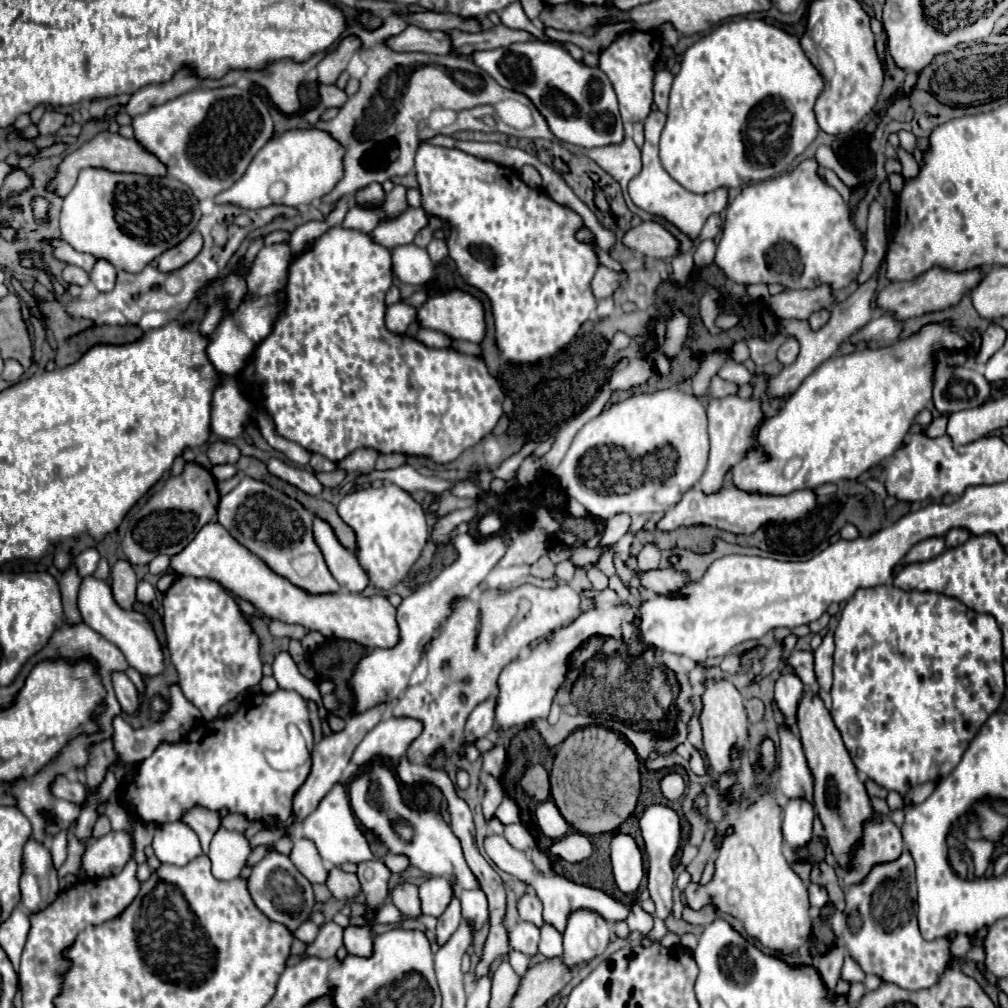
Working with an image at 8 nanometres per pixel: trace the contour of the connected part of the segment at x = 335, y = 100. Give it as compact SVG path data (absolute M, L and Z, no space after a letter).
M318 83L318 93L320 93L320 101L326 107L342 107L348 99L348 95L344 91L340 91L336 85L324 85Z

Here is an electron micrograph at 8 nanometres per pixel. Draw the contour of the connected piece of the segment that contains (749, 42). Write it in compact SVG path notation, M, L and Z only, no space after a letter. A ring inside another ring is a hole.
M735 17L712 29L712 35L698 39L686 53L680 65L680 73L674 77L670 91L668 121L660 137L660 161L664 169L674 177L684 189L692 193L710 193L718 187L742 187L746 183L756 183L768 177L780 175L820 133L814 103L824 89L820 71L810 63L800 47L800 39L768 25L760 19ZM768 97L780 99L784 109L790 113L788 139L784 155L780 159L752 161L748 159L748 149L744 143L744 129L752 109L766 101Z

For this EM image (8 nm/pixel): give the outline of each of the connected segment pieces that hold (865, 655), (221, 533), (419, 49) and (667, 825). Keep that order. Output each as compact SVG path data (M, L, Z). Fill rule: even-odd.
M892 583L880 585L878 589L876 587L858 589L854 593L854 597L842 609L840 623L834 631L834 641L836 641L834 683L832 683L832 689L830 689L832 719L834 719L838 731L844 739L844 745L846 745L856 769L866 773L880 787L884 787L888 791L896 791L900 795L906 795L912 787L918 787L926 781L938 783L940 779L948 777L948 773L952 773L952 769L962 761L962 755L968 749L972 737L980 731L984 721L988 721L988 717L1000 707L1000 701L1004 697L1006 683L1004 683L1004 669L1002 669L1002 661L1004 661L1002 633L1000 633L996 621L992 621L992 617L988 617L984 613L976 613L976 611L968 609L966 605L956 601L954 597L948 597L948 595L942 595L942 593L904 591L904 589L896 589Z
M220 523L204 525L198 535L176 555L170 557L170 569L176 575L208 577L218 581L222 587L232 591L236 597L252 603L270 619L284 623L298 623L308 631L318 631L324 637L338 637L362 643L366 647L392 647L398 641L396 609L388 603L388 597L374 595L364 597L360 593L336 591L324 595L312 595L286 577L274 573L260 557L244 549Z
M408 25L402 33L388 37L386 47L396 53L436 53L446 55L450 53L450 39L448 33L442 31L424 31L416 25Z
M650 805L640 817L640 831L646 843L648 853L648 889L650 897L656 903L656 917L666 919L672 913L672 885L674 885L674 871L672 871L672 857L678 851L680 841L680 819L678 815L664 805Z

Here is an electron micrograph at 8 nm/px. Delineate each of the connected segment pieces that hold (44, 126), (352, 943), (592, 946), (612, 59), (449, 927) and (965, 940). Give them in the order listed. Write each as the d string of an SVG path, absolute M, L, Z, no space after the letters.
M52 109L52 111L46 111L42 115L42 119L36 123L36 127L38 127L40 135L52 135L52 133L56 133L64 125L64 121L66 121L66 115Z
M348 925L344 929L344 947L350 955L372 957L374 955L374 931L372 925Z
M576 909L568 915L564 931L564 961L570 967L584 967L606 949L608 941L608 921L592 909Z
M624 33L618 37L608 49L600 55L600 69L608 75L608 79L614 85L614 91L618 95L620 103L620 115L624 123L636 123L646 121L650 109L652 109L652 77L654 77L654 61L660 53L660 39L656 39L654 33Z
M454 895L450 905L446 907L446 911L438 917L438 927L436 927L436 937L438 943L442 945L444 941L448 941L448 937L460 927L462 921L462 913L460 913L460 899Z
M954 935L954 937L952 937L952 953L954 953L956 957L966 955L972 947L974 947L974 945L972 945L972 937L970 937L970 935Z

